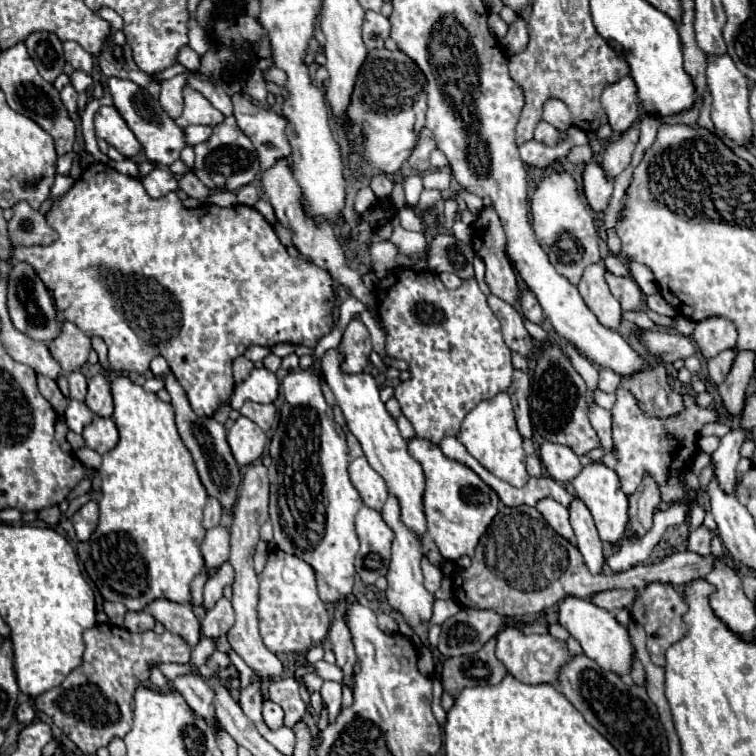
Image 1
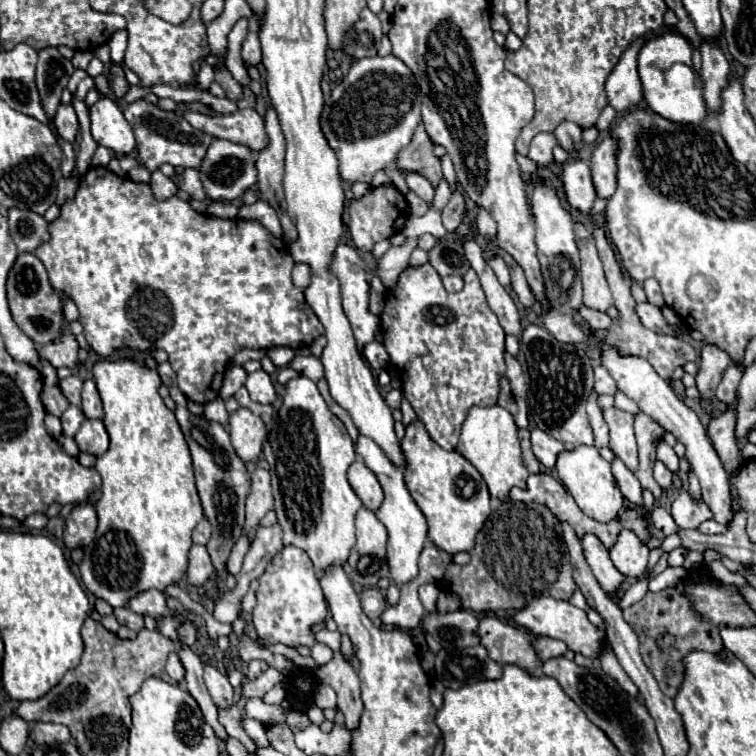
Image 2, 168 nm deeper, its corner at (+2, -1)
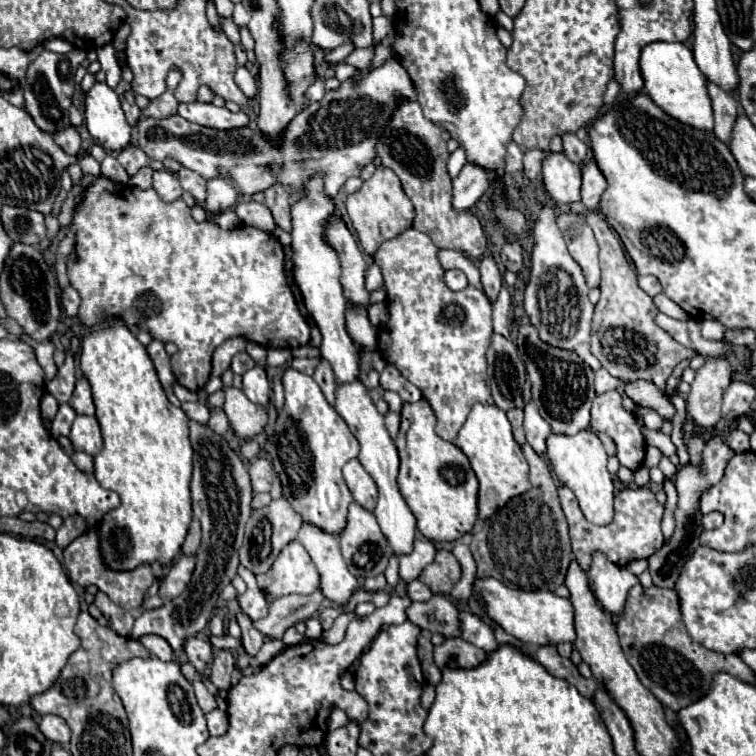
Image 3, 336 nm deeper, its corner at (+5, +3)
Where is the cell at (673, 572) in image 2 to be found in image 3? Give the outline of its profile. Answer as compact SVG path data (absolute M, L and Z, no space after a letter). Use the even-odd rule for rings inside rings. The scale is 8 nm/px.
M599 550L593 552L591 568L589 568L589 578L593 580L593 590L597 600L603 604L603 608L609 614L621 614L625 606L627 592L639 584L639 578L633 576L631 572L625 572L621 566L609 562L605 554Z

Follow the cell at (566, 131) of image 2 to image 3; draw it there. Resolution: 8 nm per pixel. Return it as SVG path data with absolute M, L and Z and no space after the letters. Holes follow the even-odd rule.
M569 132L563 134L563 152L571 162L581 164L587 158L587 144L581 142L573 132Z

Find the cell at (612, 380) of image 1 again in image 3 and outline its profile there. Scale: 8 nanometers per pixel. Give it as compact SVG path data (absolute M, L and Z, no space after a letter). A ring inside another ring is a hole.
M601 368L601 370L595 372L595 392L597 392L597 394L603 394L603 392L609 392L609 390L615 390L619 384L621 384L621 380L613 378L605 368Z

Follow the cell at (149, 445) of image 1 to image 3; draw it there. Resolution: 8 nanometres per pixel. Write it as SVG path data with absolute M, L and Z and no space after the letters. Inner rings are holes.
M125 326L103 328L83 338L81 370L93 388L93 402L103 434L103 450L95 456L97 482L119 494L121 504L99 524L103 566L131 572L141 564L173 564L191 524L191 442L187 414L169 404L153 362L141 342Z

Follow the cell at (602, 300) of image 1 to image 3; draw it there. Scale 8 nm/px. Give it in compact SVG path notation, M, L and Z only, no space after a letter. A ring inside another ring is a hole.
M559 214L557 224L567 238L569 254L583 268L585 280L589 288L599 288L599 258L597 258L597 242L593 238L591 228L581 214Z

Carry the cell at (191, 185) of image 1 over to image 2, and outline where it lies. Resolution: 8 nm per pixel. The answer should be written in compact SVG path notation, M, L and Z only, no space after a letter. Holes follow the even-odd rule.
M184 170L182 174L178 174L176 178L176 184L180 190L188 192L192 198L196 200L206 200L206 194L204 194L204 188L202 188L202 182L200 182L200 172L198 170Z

